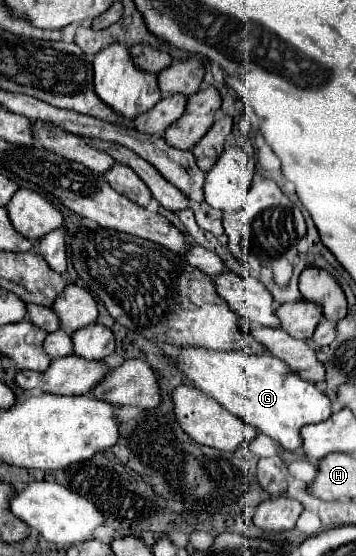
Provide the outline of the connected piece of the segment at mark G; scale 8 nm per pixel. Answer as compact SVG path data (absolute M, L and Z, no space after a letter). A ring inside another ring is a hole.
M180 347L178 355L170 359L182 371L192 387L210 395L226 411L242 419L246 425L278 441L284 449L300 449L300 427L320 423L332 415L328 397L310 381L292 375L290 369L268 351L252 355L246 351L212 351L206 347Z

